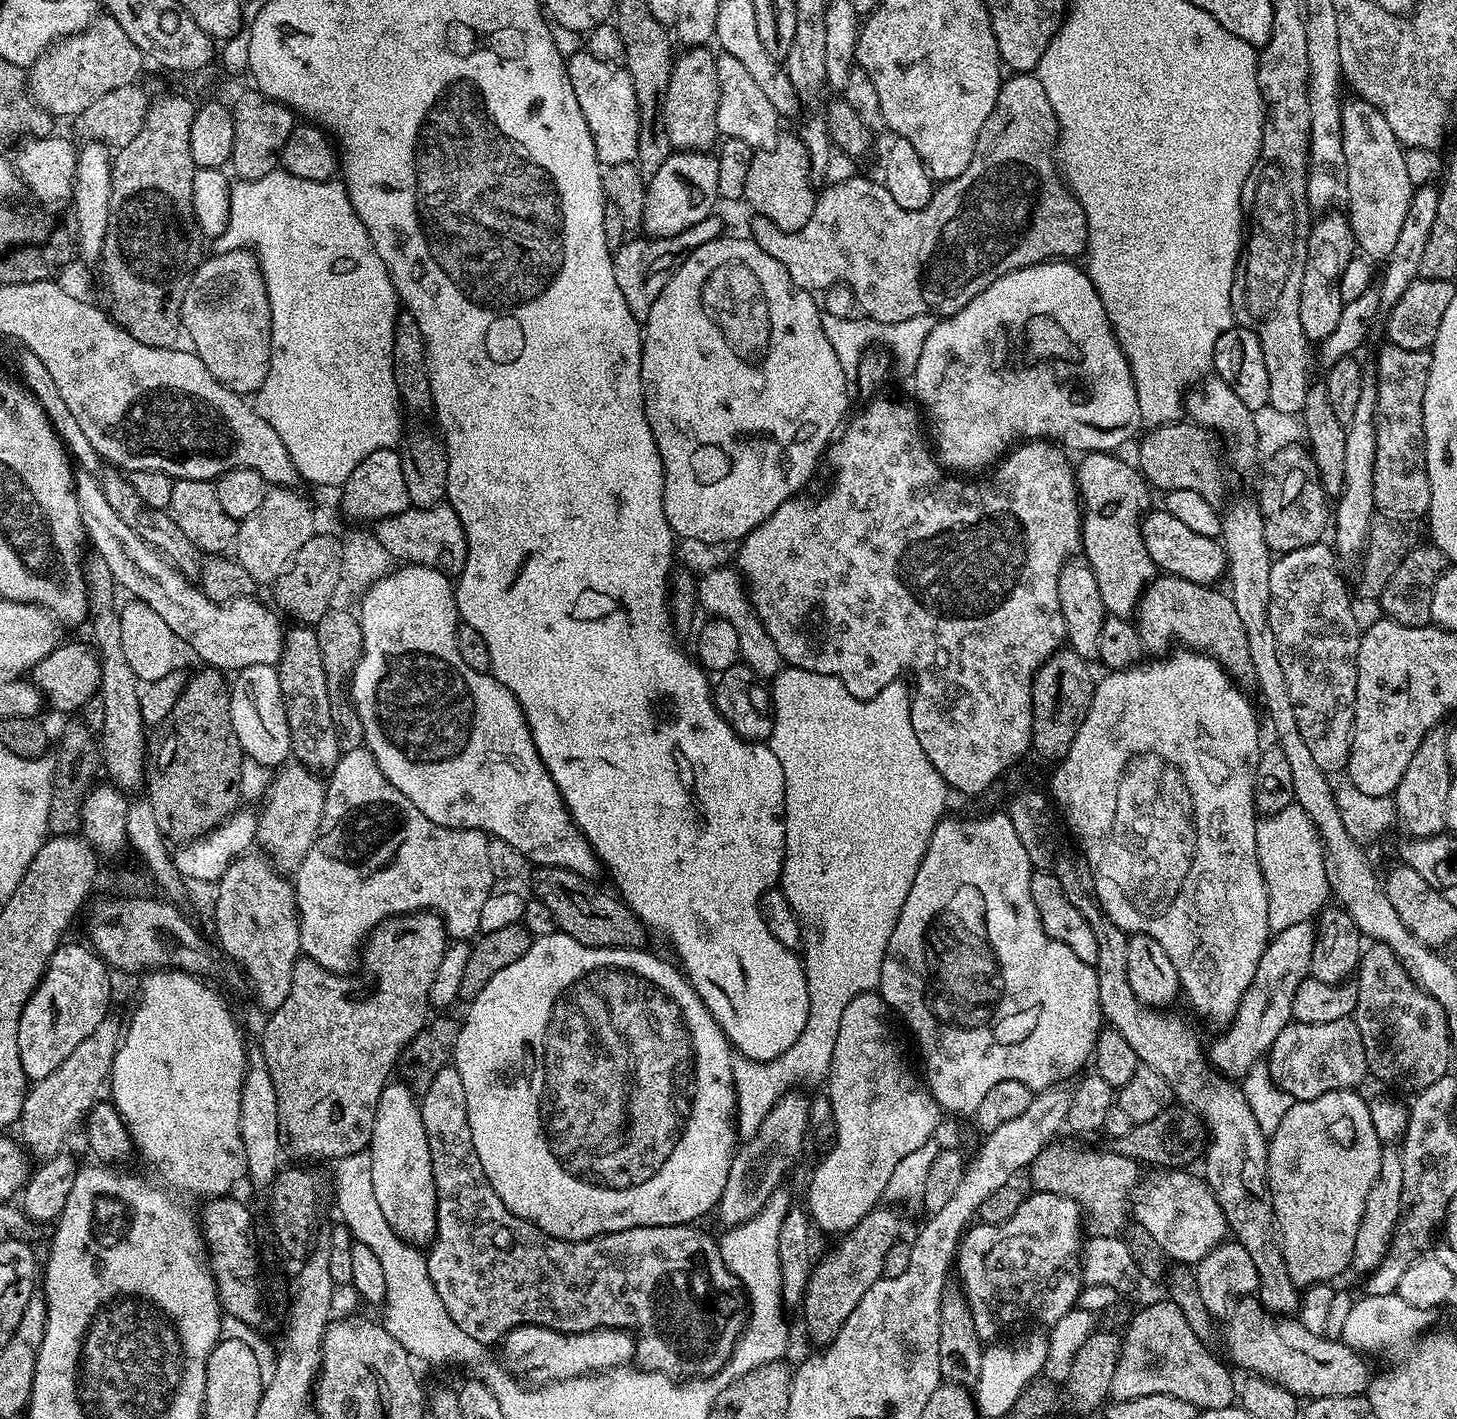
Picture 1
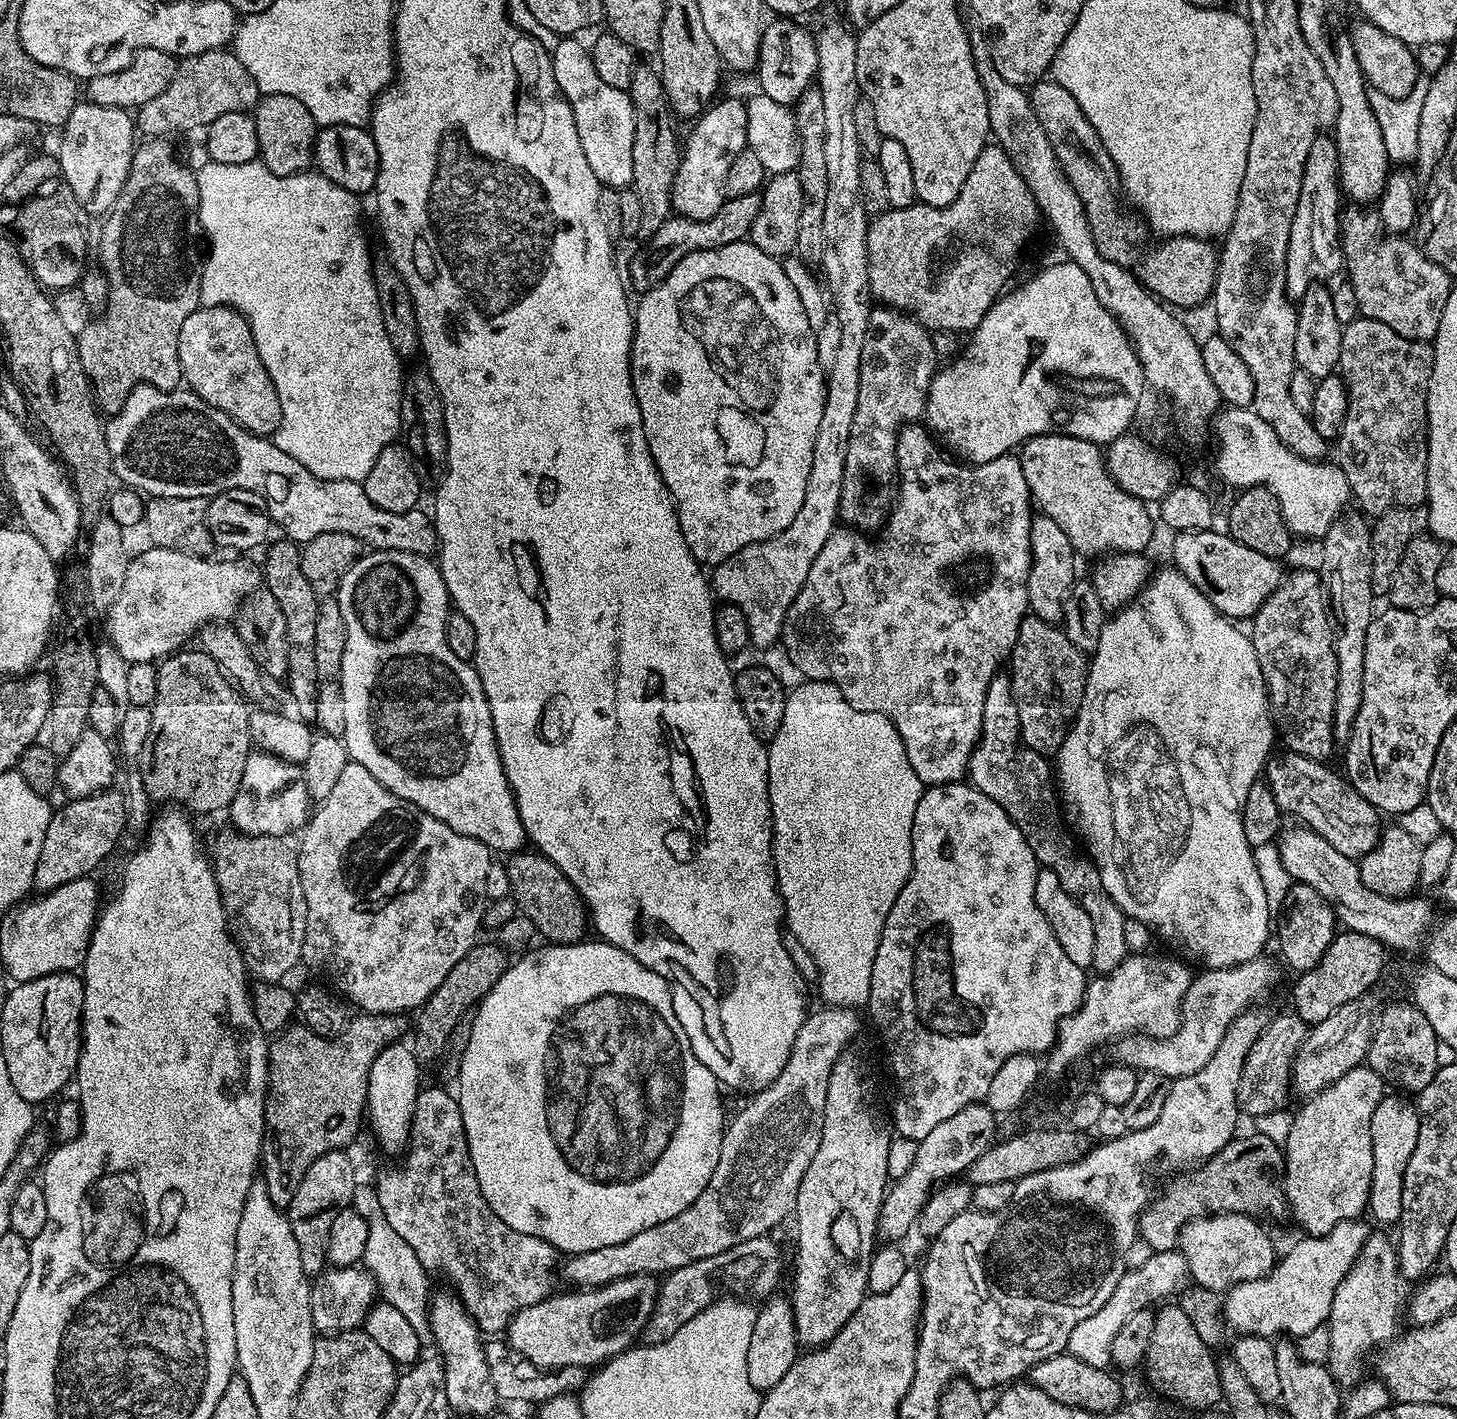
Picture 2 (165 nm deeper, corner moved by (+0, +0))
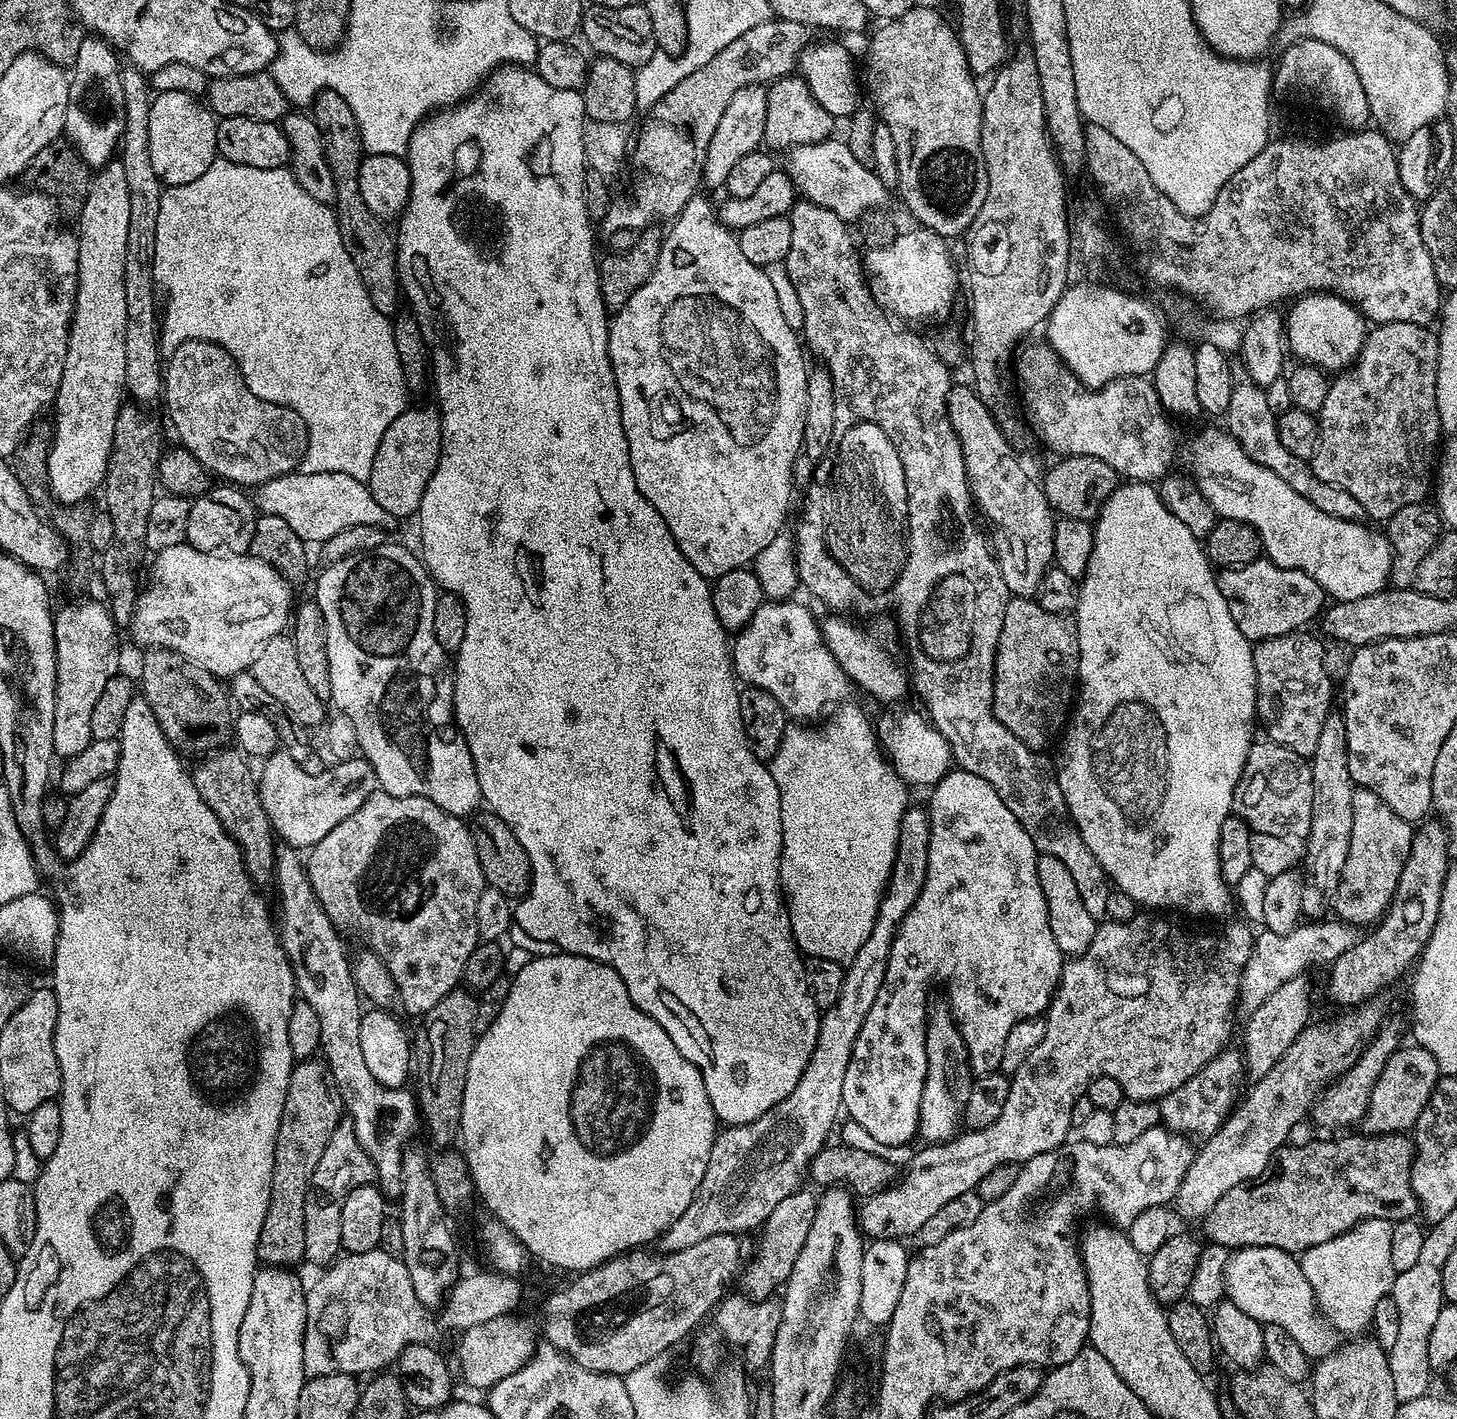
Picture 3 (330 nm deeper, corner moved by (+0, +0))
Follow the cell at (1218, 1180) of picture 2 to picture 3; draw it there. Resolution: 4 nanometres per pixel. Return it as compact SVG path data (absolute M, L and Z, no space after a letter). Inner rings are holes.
M1340 1134L1337 1140L1312 1140L1305 1148L1283 1146L1271 1164L1251 1183L1236 1186L1222 1194L1217 1204L1202 1219L1207 1239L1223 1248L1270 1246L1284 1252L1303 1254L1308 1248L1329 1242L1366 1219L1411 1220L1418 1205L1412 1189L1414 1144L1404 1134Z

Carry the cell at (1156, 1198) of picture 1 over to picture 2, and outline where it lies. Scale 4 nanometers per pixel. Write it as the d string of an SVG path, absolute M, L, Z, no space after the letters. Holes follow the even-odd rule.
M1217 1212L1215 1216L1199 1216L1185 1224L1178 1237L1178 1251L1186 1258L1191 1279L1201 1288L1223 1293L1232 1285L1262 1279L1278 1264L1278 1251L1259 1219L1233 1212Z

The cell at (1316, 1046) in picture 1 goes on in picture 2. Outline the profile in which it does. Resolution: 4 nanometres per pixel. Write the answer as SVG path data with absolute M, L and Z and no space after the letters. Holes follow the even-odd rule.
M1294 1014L1288 1016L1276 1016L1265 1023L1258 1042L1250 1050L1246 1058L1246 1066L1242 1070L1242 1078L1237 1090L1237 1102L1239 1111L1255 1118L1262 1114L1270 1114L1285 1107L1284 1099L1290 1096L1292 1082L1292 1063L1296 1052L1300 1049L1300 1043L1306 1035L1306 1025L1302 1018Z

